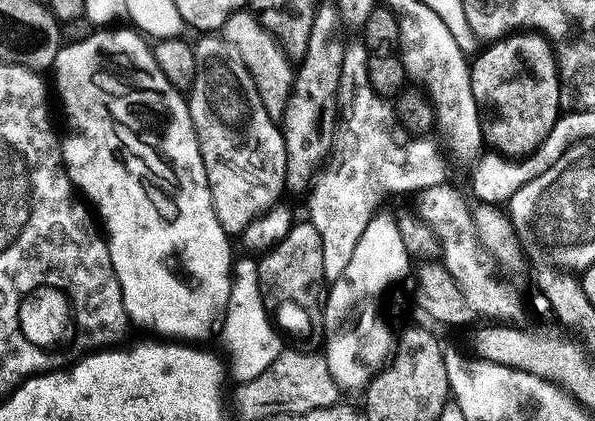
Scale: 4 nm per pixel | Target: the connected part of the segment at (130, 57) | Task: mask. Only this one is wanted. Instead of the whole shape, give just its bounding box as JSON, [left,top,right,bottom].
[54,26,234,342]

